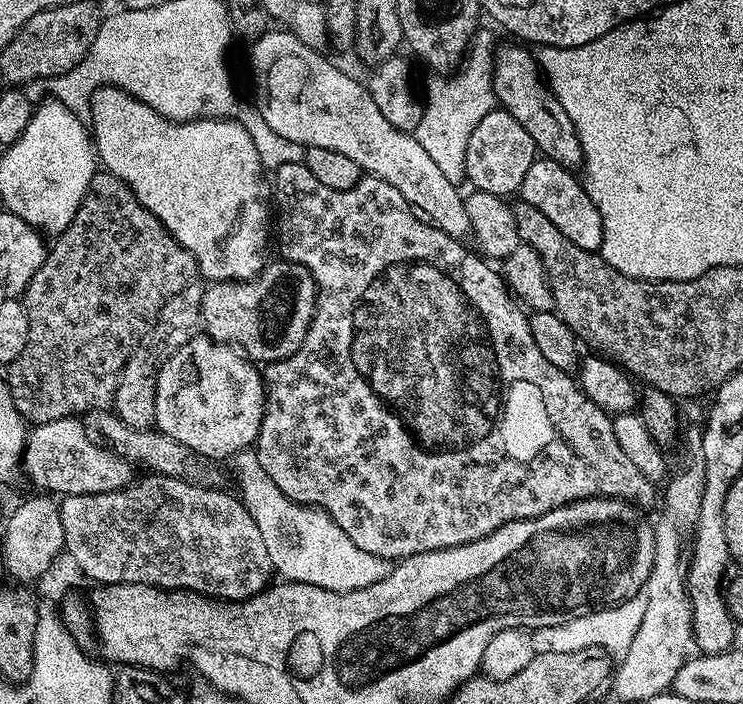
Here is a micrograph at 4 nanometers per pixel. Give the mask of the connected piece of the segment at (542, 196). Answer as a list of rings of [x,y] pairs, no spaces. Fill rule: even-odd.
[[[537,158],[526,170],[526,178],[522,178],[522,186],[518,193],[525,204],[534,206],[534,210],[542,210],[558,230],[574,246],[582,246],[582,250],[599,252],[602,246],[602,214],[598,214],[598,206],[590,198],[577,173],[571,168],[564,168],[558,162],[547,158]]]

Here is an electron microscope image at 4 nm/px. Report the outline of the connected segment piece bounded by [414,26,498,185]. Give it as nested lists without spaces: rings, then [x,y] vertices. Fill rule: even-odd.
[[[484,26],[472,36],[472,43],[458,71],[449,76],[433,75],[433,80],[428,84],[428,100],[426,96],[424,113],[414,135],[422,150],[430,154],[432,161],[454,185],[465,179],[463,161],[466,158],[466,142],[470,134],[474,134],[474,126],[478,126],[478,122],[482,122],[482,118],[486,118],[486,114],[490,114],[498,104],[492,92],[493,59],[492,32]]]

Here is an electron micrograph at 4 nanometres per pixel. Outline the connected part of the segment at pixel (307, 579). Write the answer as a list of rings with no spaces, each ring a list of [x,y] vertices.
[[[255,451],[239,452],[231,464],[240,482],[239,499],[244,501],[250,518],[258,522],[262,542],[266,542],[266,554],[270,554],[277,577],[293,584],[322,586],[322,590],[353,592],[374,586],[374,582],[382,582],[382,578],[390,574],[393,561],[354,546],[346,530],[342,530],[328,512],[287,500],[266,470],[262,470]]]

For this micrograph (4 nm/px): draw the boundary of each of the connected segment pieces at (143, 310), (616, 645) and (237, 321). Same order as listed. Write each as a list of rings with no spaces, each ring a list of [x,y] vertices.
[[[107,170],[97,171],[96,177],[90,182],[90,186],[70,222],[70,226],[53,240],[56,241],[53,244],[51,241],[42,266],[38,266],[34,278],[30,278],[22,297],[26,318],[30,318],[30,334],[26,338],[26,350],[22,350],[19,358],[7,365],[6,368],[8,389],[14,398],[14,406],[20,411],[20,415],[24,417],[25,421],[31,422],[33,425],[65,418],[76,418],[81,414],[111,409],[116,398],[116,387],[120,381],[122,370],[128,359],[143,345],[148,333],[152,330],[152,325],[156,322],[156,315],[160,313],[162,306],[171,296],[178,294],[178,290],[182,290],[187,284],[193,283],[198,276],[196,257],[190,254],[190,250],[183,248],[166,230],[166,226],[162,226],[162,222],[158,218],[154,218],[154,214],[150,214],[150,210],[146,210],[146,206],[142,206],[138,202],[138,198],[126,182],[122,182],[114,173]]]
[[[643,594],[614,608],[599,608],[597,612],[574,618],[565,624],[542,626],[532,632],[534,650],[542,654],[570,654],[574,650],[598,648],[619,658],[626,650],[630,650],[630,642],[634,642],[634,634],[638,634],[638,626],[642,626],[642,614],[646,614],[646,596]]]
[[[276,258],[276,261],[265,263],[264,269],[252,280],[218,280],[209,283],[202,294],[200,319],[203,331],[211,340],[220,344],[231,344],[233,348],[244,353],[253,362],[271,362],[284,360],[302,346],[306,330],[316,313],[316,283],[310,270],[291,260]]]

